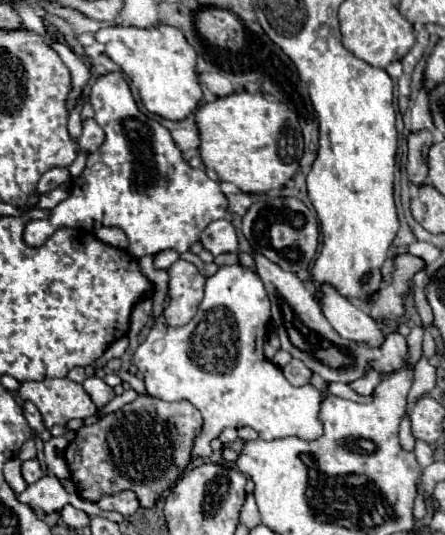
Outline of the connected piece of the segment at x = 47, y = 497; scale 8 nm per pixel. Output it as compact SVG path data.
M44 475L40 481L32 483L24 493L20 493L18 499L22 503L30 505L40 515L56 513L56 511L60 511L60 507L64 507L68 503L72 503L74 507L86 511L88 515L102 515L102 511L98 509L96 503L80 499L78 495L70 495L62 487L62 483L56 475Z

